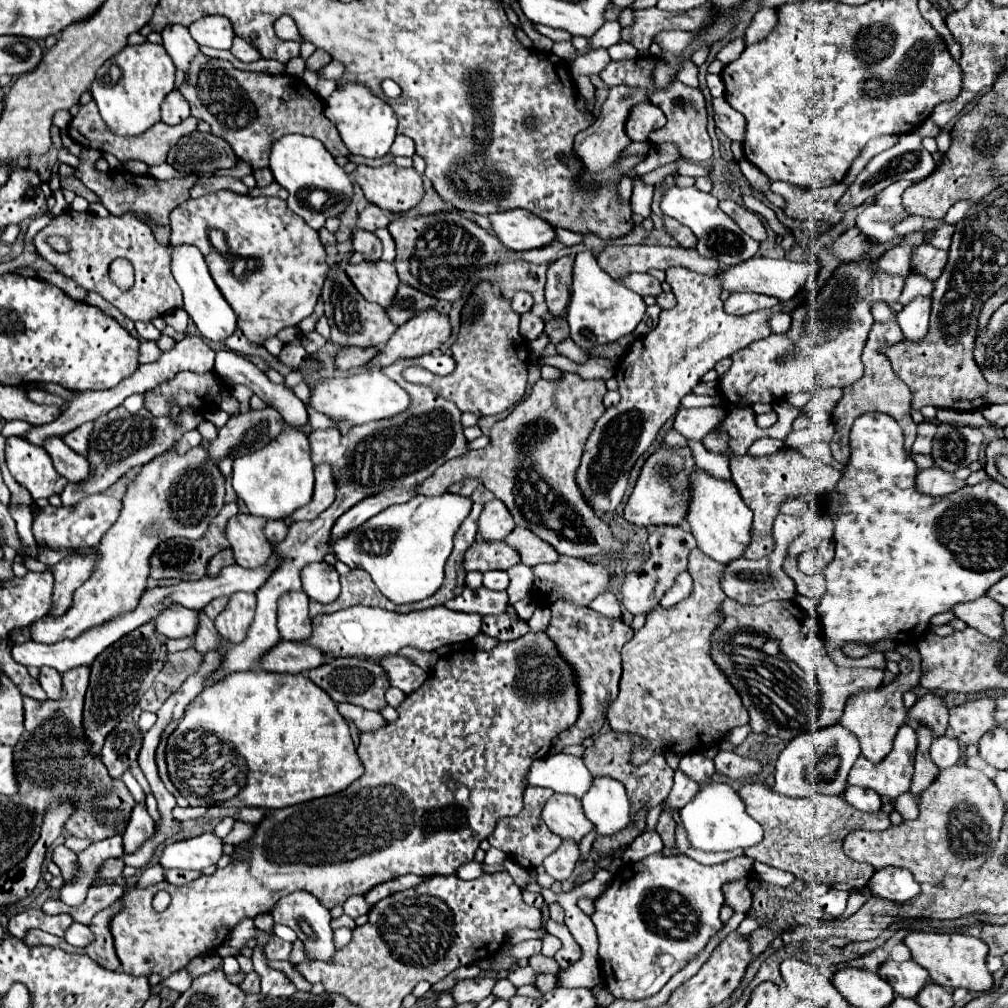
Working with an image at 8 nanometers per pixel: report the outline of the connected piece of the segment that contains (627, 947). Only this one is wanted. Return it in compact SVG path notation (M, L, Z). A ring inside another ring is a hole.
M659 853L649 855L637 863L625 863L615 875L613 883L597 897L595 913L591 921L599 937L599 959L607 967L607 989L619 999L645 999L661 991L661 987L681 971L691 959L695 959L715 937L723 923L719 919L719 909L723 905L723 885L735 879L745 879L753 875L753 859L737 857L735 861L725 861L721 865L701 865L685 855L663 857Z

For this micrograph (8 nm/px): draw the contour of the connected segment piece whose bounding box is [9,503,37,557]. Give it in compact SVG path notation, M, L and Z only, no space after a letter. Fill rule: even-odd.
M9 503L9 511L11 511L11 517L17 523L17 533L23 539L23 545L29 549L29 555L35 557L37 547L35 547L35 539L33 539L33 533L31 533L31 523L33 523L31 507L29 505L13 505L13 503Z

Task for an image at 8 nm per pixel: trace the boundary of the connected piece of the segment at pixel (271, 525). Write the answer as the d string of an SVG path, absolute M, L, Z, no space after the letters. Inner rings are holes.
M269 519L269 521L265 523L263 533L265 533L265 537L267 537L267 541L269 541L271 545L277 545L277 543L281 543L281 541L285 539L287 529L289 529L289 527L287 527L287 523L285 523L283 519L279 519L279 521Z

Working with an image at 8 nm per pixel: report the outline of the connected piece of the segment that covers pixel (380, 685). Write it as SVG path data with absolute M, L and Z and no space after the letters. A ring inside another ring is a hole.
M363 657L329 659L327 663L311 669L309 679L317 683L335 703L347 701L347 703L353 703L371 711L381 711L383 707L387 707L385 691L391 687L387 683L387 673L383 671L383 667L379 667L379 663L373 663L369 659L363 659Z

